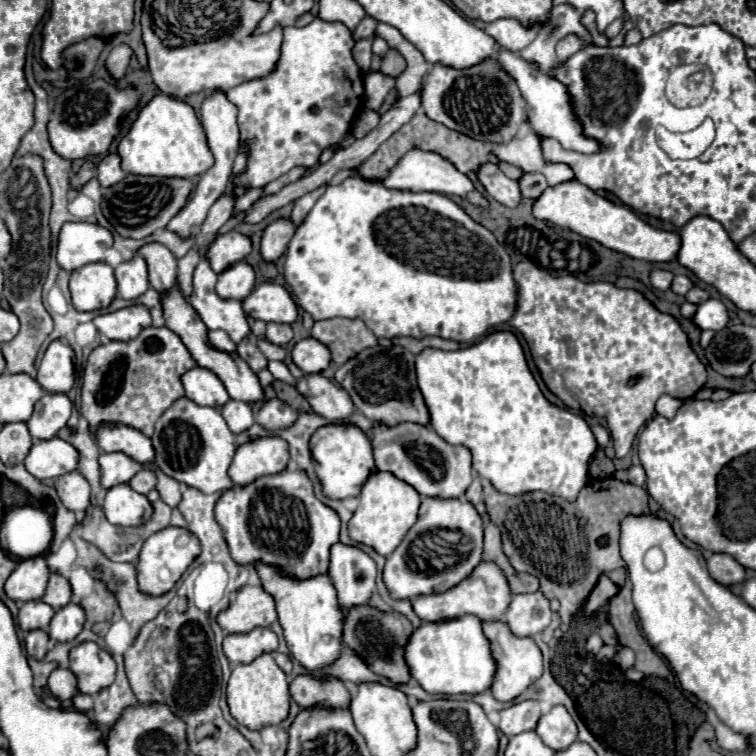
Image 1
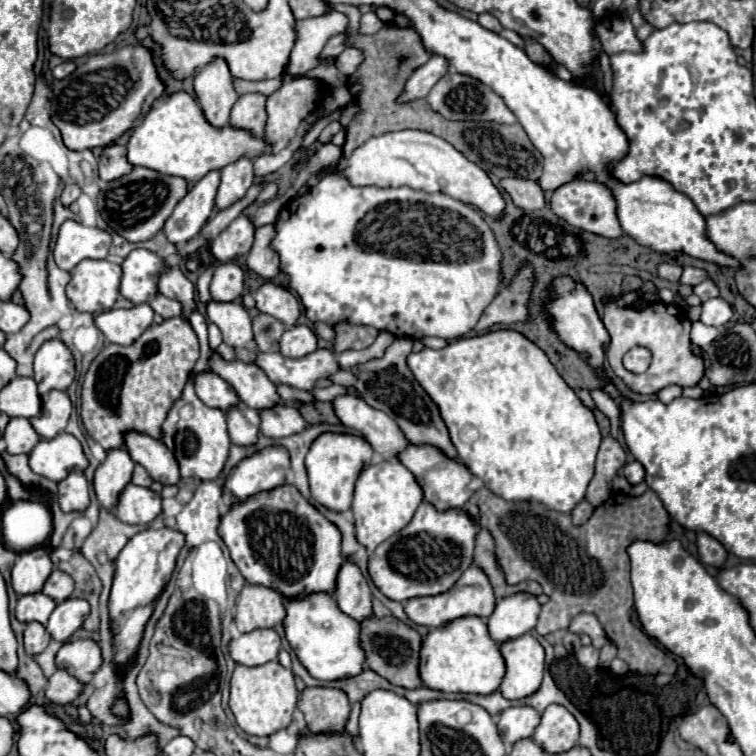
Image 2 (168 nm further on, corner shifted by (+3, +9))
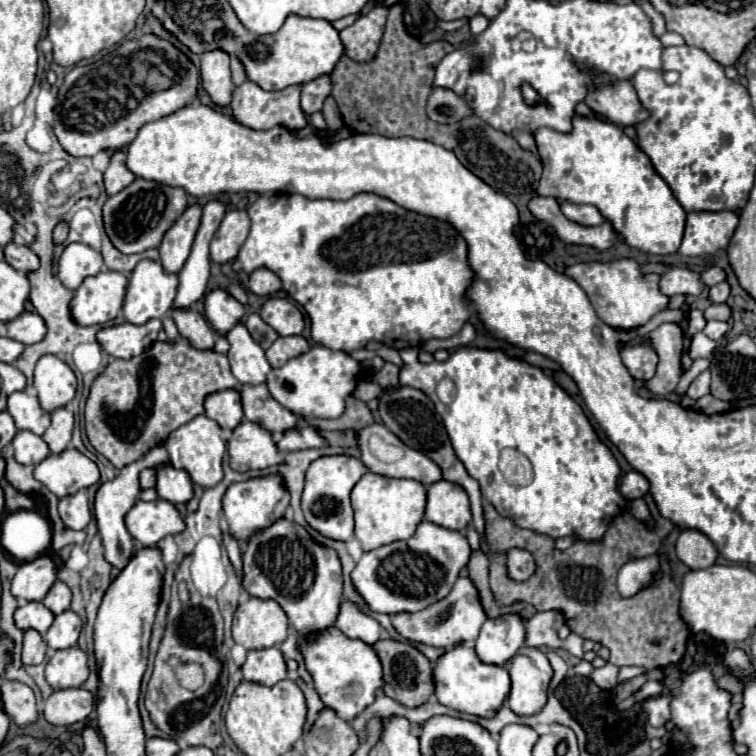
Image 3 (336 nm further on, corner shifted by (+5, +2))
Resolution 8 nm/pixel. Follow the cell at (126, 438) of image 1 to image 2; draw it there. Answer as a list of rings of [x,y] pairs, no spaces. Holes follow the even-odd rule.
[[[127,433],[125,435],[127,451],[131,459],[147,469],[147,473],[159,481],[161,485],[177,485],[179,475],[179,463],[173,459],[173,453],[157,439],[151,439],[143,433]]]

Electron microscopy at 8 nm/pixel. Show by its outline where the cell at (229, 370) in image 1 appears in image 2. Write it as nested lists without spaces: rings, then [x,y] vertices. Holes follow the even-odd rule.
[[[213,355],[209,367],[237,391],[239,399],[247,407],[263,411],[263,409],[273,409],[275,405],[281,403],[277,387],[255,363],[225,361],[219,355]]]

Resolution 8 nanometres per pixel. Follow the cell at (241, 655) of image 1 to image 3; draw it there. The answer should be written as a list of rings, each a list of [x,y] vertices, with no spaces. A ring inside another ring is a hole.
[[[263,648],[247,652],[247,660],[241,666],[241,672],[249,682],[273,686],[287,676],[287,666],[279,648]]]

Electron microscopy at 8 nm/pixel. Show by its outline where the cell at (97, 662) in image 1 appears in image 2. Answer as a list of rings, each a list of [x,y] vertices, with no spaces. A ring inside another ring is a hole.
[[[93,639],[67,641],[57,653],[57,669],[69,671],[81,683],[89,683],[101,667],[101,649]]]

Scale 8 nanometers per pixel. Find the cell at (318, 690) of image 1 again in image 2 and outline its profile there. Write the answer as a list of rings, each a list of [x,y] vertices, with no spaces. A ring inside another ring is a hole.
[[[307,687],[301,693],[297,707],[305,715],[309,731],[315,735],[343,733],[351,711],[347,695],[333,687]]]

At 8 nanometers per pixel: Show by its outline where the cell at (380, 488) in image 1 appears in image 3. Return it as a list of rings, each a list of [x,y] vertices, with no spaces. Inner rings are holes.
[[[367,472],[351,490],[351,506],[355,512],[355,536],[365,552],[377,550],[395,540],[411,538],[417,524],[423,520],[425,486],[415,480],[397,480]]]

